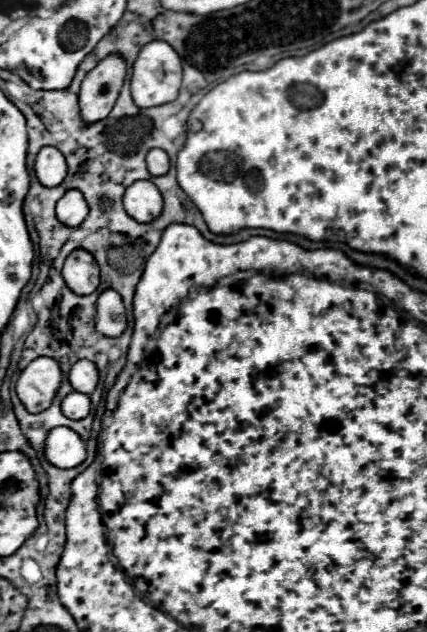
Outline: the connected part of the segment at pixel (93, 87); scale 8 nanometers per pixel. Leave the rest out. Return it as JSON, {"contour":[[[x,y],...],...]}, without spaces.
{"contour":[[[107,55],[81,83],[79,105],[85,123],[101,121],[113,109],[127,77],[127,63],[121,55]]]}

